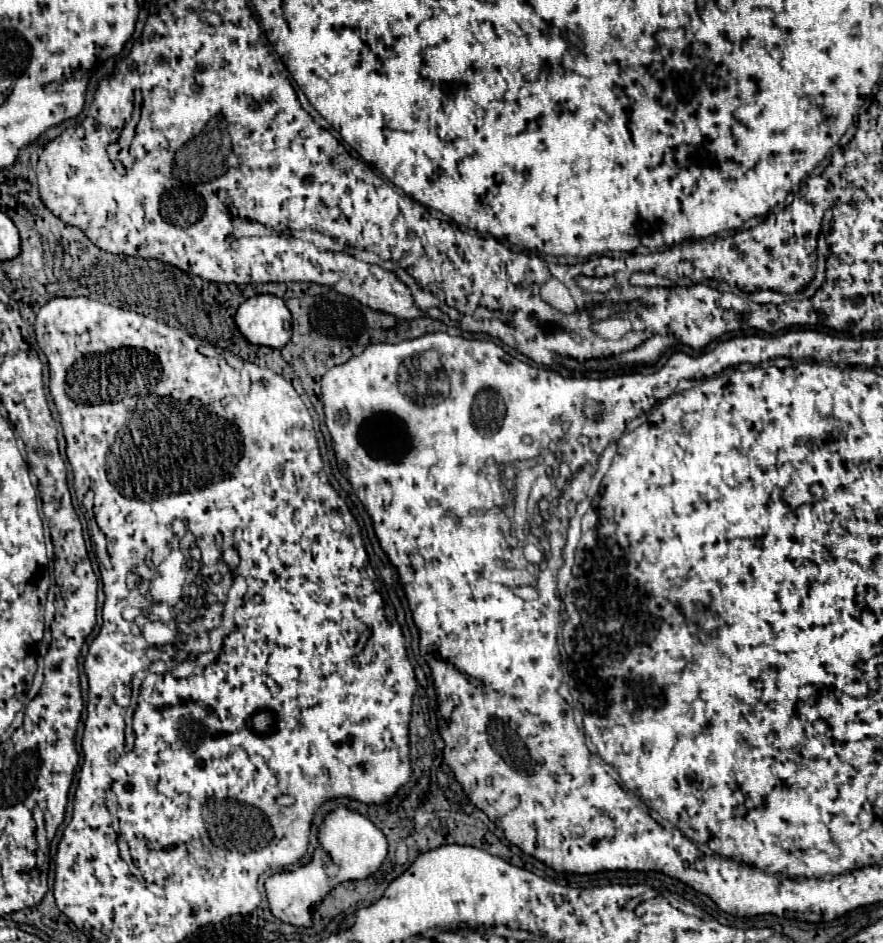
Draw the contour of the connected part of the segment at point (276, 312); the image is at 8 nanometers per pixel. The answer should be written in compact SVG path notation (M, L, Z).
M255 295L241 303L235 325L253 345L281 349L291 339L291 313L275 295Z

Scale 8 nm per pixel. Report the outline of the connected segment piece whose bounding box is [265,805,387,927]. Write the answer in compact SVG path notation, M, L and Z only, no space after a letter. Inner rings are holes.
M339 805L337 809L325 815L317 837L319 845L309 863L301 865L295 871L273 873L265 881L271 913L281 921L299 927L311 925L313 909L335 885L339 885L341 881L357 881L373 875L387 857L385 835L365 815L351 811L345 805Z

